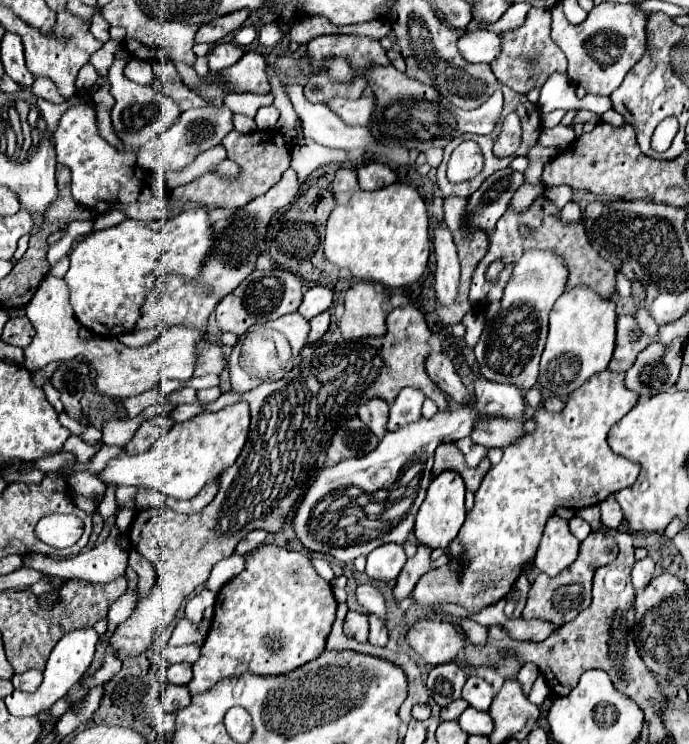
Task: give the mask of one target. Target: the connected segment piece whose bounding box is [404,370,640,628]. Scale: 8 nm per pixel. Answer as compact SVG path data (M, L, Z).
M602 370L602 372L596 372L592 378L588 378L588 382L584 382L584 386L576 390L576 394L568 396L562 412L546 412L544 408L538 408L538 412L534 414L536 430L530 434L524 434L522 438L518 438L516 442L504 448L502 462L490 468L490 472L484 476L484 482L476 492L474 508L466 514L466 522L462 524L458 534L460 542L468 550L468 560L464 562L462 574L456 576L450 570L450 566L442 566L422 576L422 580L416 584L412 592L416 606L412 606L406 612L404 626L410 628L420 618L438 616L440 612L432 608L434 604L452 602L452 604L464 606L470 612L478 612L490 606L492 602L498 602L512 590L524 562L528 562L528 558L534 556L542 538L544 524L558 506L570 508L570 510L596 506L608 496L616 494L618 490L632 486L638 480L640 464L614 454L606 442L606 436L608 436L608 430L634 408L636 402L638 402L638 394L626 388L624 372Z

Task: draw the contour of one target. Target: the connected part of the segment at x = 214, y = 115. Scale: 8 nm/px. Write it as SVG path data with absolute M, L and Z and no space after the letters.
M206 106L206 108L190 108L180 114L180 118L162 134L158 134L154 142L154 150L158 150L164 158L170 170L182 170L188 166L198 154L206 152L208 148L222 142L222 138L234 128L232 124L234 112L228 106Z

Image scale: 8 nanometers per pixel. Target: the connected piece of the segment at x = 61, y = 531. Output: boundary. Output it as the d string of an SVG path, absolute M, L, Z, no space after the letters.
M53 514L38 522L35 533L45 544L55 548L67 548L81 537L83 522L74 515Z

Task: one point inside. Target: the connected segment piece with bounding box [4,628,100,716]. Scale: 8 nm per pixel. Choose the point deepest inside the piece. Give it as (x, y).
(71, 657)

